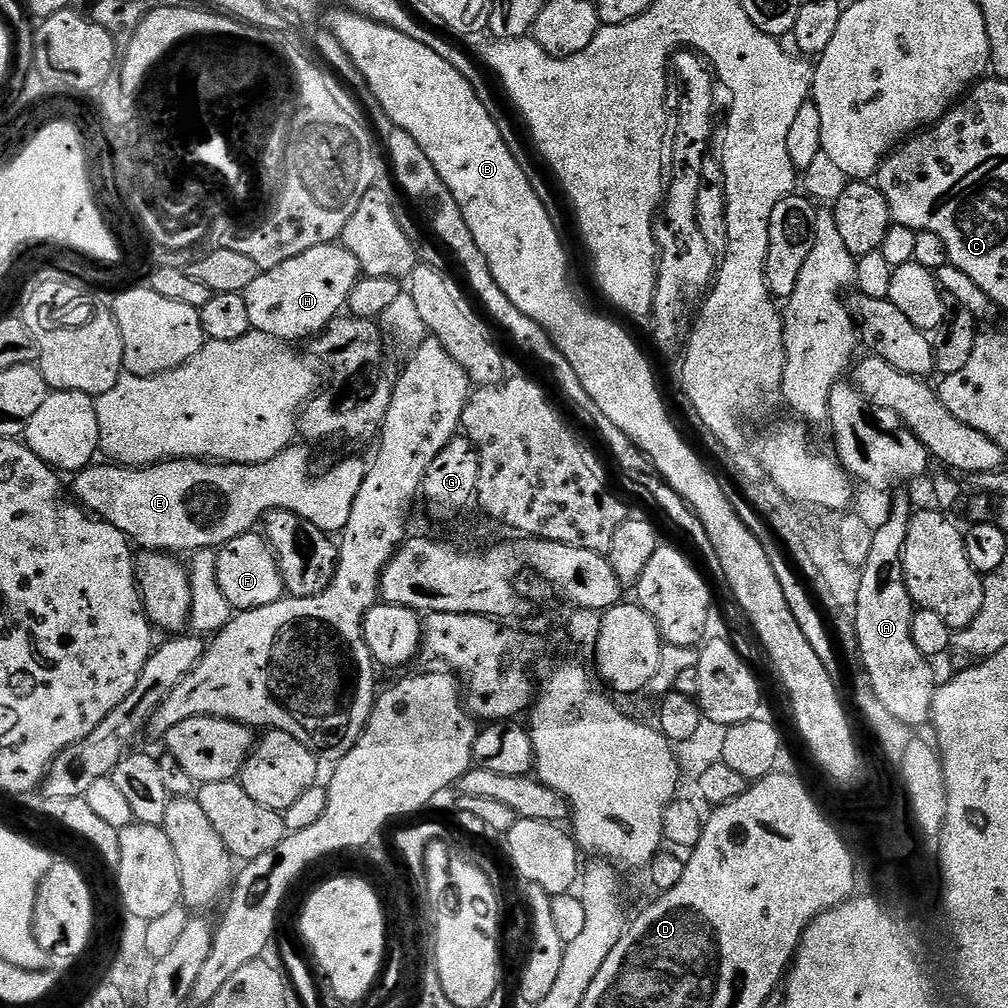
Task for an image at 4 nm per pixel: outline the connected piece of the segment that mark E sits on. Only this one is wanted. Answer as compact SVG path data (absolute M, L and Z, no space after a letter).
M289 446L286 450L282 450L274 458L270 458L261 464L218 464L206 460L161 460L159 464L149 464L147 466L121 466L115 462L93 462L87 468L83 468L81 472L75 473L72 488L76 491L75 499L93 517L105 520L110 526L114 526L118 530L122 530L122 534L127 536L129 541L137 549L145 552L167 552L169 554L191 554L202 550L203 548L220 549L226 542L230 542L234 538L238 538L242 534L253 531L263 521L267 512L273 512L281 508L282 510L290 510L294 514L298 514L302 518L306 518L306 522L314 522L314 526L318 526L318 530L329 534L343 533L346 522L350 522L350 509L354 507L354 498L358 494L358 490L364 481L364 473L366 471L365 461L360 460L340 460L333 466L329 472L324 472L321 476L312 476L312 468L308 465L308 452L304 448L296 448L297 446Z

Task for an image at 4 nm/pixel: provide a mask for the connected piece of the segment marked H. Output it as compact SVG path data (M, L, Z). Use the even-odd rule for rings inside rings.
M343 243L323 244L314 246L314 250L305 250L303 254L282 262L282 266L274 266L274 270L261 272L243 292L252 327L255 331L270 334L281 342L296 342L292 340L304 340L307 336L315 337L347 309L350 290L354 290L361 275L358 260L354 258L354 254L350 254L350 250L344 248Z

